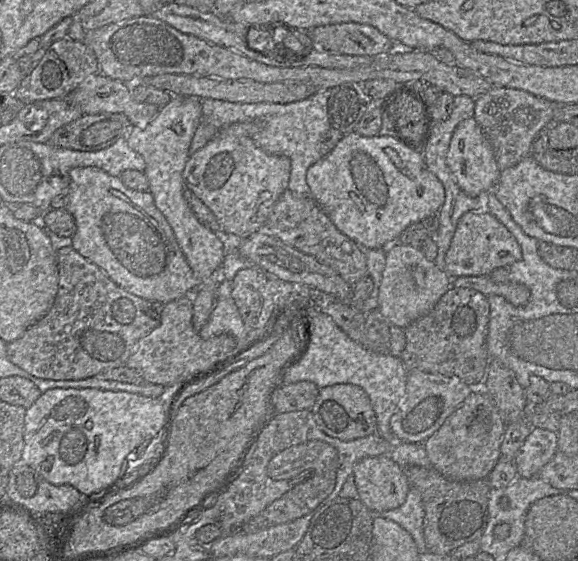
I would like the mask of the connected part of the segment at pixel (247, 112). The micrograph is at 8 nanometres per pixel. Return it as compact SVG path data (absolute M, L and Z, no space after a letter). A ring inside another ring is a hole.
M330 90L317 91L310 97L290 103L232 103L225 100L203 98L203 120L212 123L218 130L237 122L260 122L261 130L254 135L257 147L269 155L287 156L291 161L288 189L302 195L310 195L306 181L308 168L321 159L318 142L331 129L327 103Z

